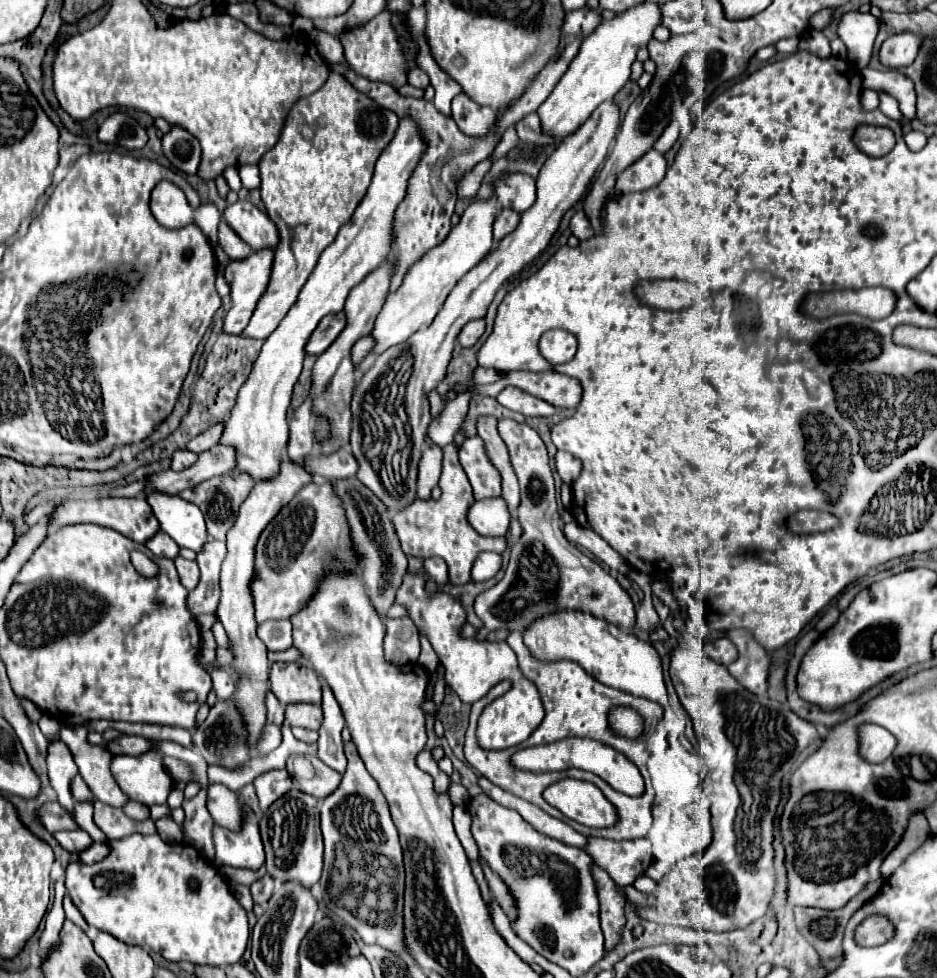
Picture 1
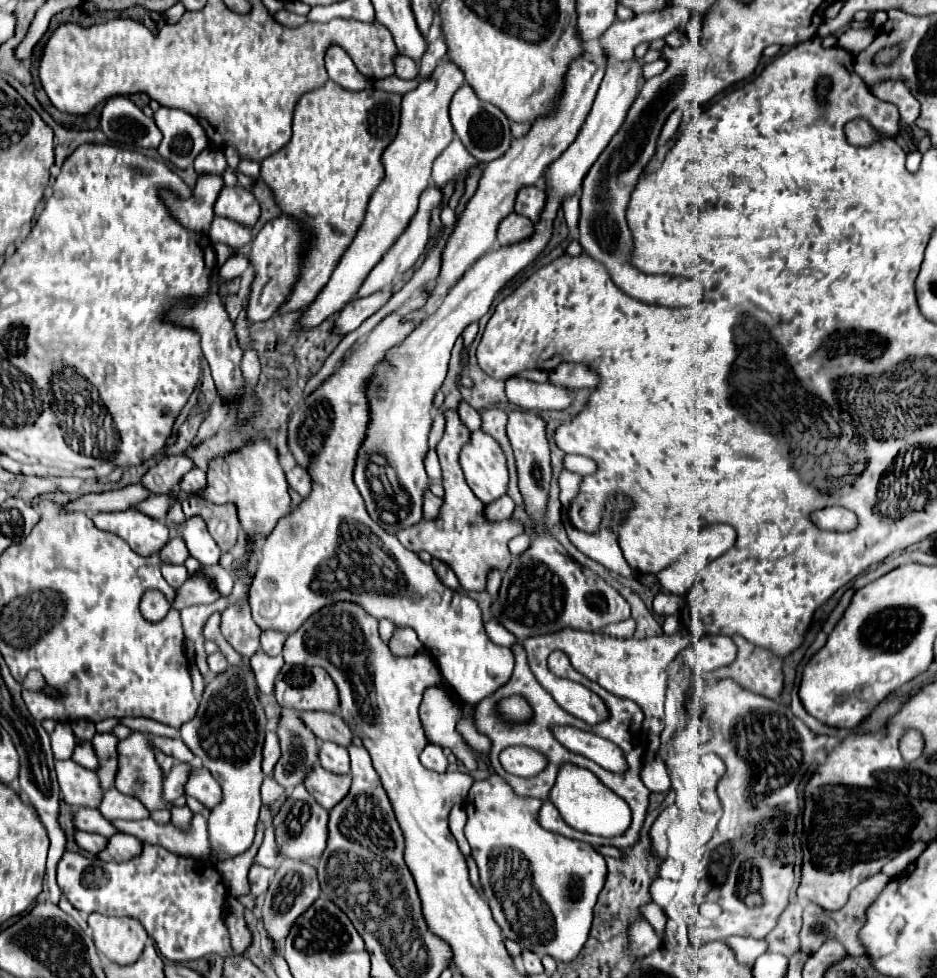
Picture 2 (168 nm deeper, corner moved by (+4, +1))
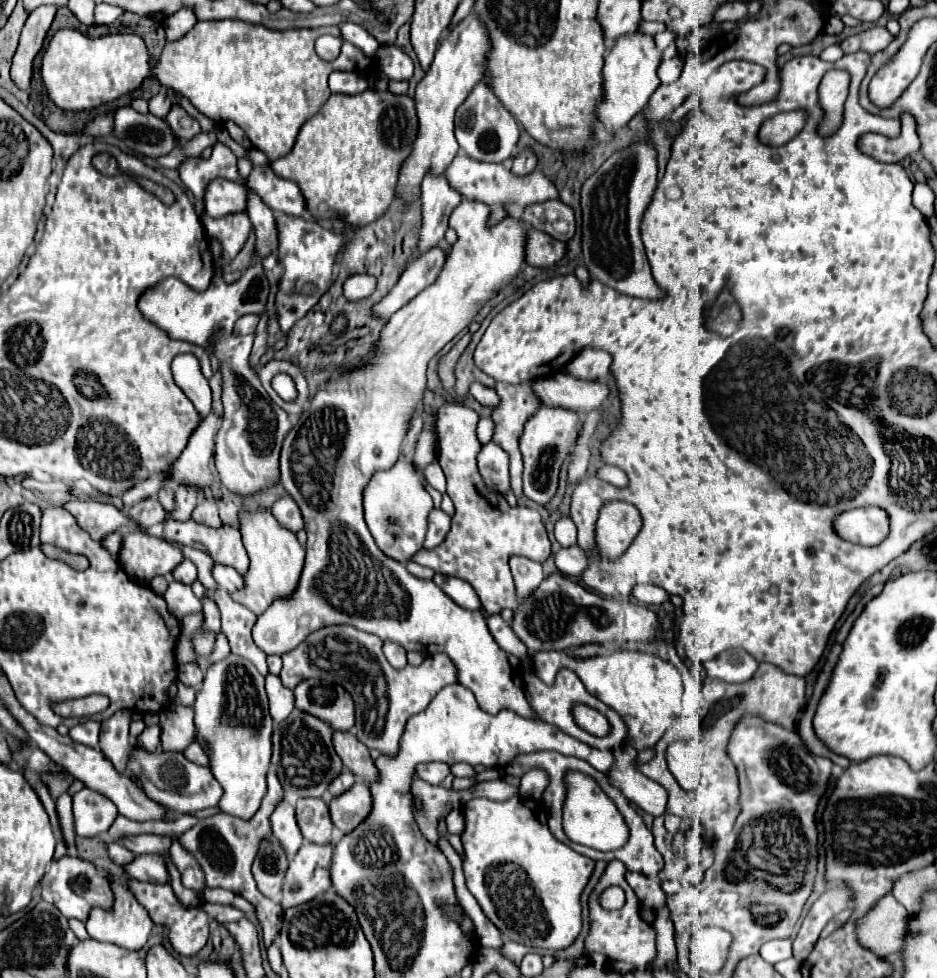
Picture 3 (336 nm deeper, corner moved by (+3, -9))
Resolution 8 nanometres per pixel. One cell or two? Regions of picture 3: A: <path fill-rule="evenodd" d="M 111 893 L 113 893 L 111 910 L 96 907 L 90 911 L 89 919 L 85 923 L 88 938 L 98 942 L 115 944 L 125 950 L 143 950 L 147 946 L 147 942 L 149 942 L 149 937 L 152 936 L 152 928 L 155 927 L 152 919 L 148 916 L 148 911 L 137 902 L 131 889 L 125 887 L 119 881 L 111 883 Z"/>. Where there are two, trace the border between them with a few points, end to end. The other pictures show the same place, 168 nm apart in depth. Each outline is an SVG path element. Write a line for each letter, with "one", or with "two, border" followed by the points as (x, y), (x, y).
A: one

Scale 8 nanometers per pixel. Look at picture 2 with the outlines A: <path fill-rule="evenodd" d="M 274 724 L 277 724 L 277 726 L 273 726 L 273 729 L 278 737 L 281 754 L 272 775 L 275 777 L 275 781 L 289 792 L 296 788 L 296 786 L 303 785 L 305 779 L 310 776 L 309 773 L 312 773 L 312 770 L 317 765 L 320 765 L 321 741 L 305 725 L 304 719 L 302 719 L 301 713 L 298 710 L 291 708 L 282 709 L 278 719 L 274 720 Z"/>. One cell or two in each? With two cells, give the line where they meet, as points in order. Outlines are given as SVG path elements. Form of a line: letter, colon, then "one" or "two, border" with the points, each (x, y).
A: one

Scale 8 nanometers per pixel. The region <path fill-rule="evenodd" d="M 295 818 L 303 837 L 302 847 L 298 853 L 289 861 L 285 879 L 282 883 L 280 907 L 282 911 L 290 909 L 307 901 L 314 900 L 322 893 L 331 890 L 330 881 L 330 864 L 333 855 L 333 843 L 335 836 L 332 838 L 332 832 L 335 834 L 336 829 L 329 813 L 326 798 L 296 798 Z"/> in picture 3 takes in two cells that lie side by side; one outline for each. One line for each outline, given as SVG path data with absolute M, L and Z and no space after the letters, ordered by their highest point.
M296 798L295 818L303 841L318 845L333 845L336 829L329 813L326 798Z
M303 841L298 853L289 861L282 883L282 911L314 900L331 890L330 864L333 845L318 845Z

